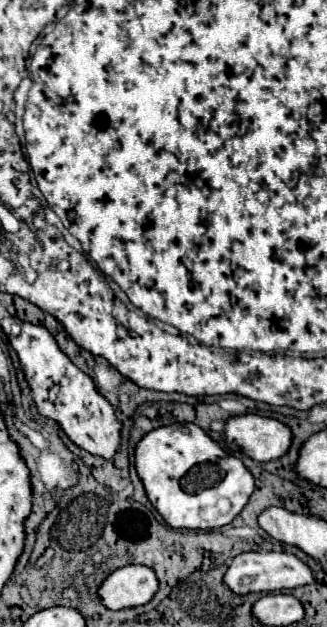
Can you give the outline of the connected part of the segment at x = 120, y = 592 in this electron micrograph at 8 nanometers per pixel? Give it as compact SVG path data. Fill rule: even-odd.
M126 565L110 573L98 587L100 603L108 609L126 609L148 603L158 589L158 579L150 567Z

